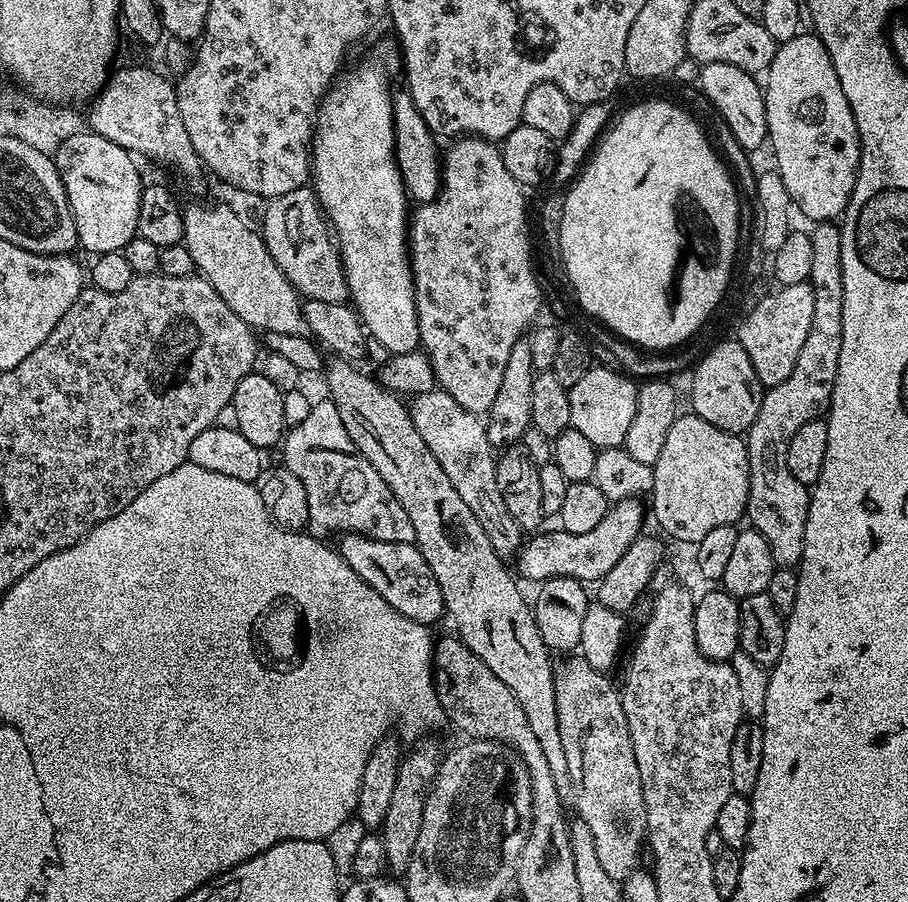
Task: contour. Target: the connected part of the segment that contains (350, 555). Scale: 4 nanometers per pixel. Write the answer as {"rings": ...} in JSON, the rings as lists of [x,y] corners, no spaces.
{"rings":[[[353,532],[343,533],[339,540],[338,551],[346,566],[350,566],[350,570],[354,570],[354,574],[358,574],[366,586],[378,590],[378,594],[382,594],[382,598],[386,598],[386,602],[398,610],[398,614],[406,614],[406,618],[429,626],[435,625],[435,620],[445,619],[444,599],[438,578],[434,578],[434,570],[426,566],[426,558],[422,558],[415,544],[382,542]]]}

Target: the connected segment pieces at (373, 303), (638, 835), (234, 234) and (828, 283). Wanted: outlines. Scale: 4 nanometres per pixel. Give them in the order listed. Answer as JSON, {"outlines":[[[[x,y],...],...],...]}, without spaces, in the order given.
{"outlines":[[[[372,56],[362,61],[353,72],[347,72],[328,89],[320,101],[320,111],[316,113],[310,149],[310,184],[338,241],[351,307],[359,316],[367,335],[379,347],[397,356],[420,348],[420,331],[416,313],[416,284],[412,281],[408,247],[410,197],[404,188],[400,167],[396,165],[392,117],[394,85],[388,81],[388,64],[380,56]]],[[[583,658],[575,659],[566,661],[561,668],[559,665],[554,672],[556,678],[556,705],[558,706],[558,732],[562,734],[562,747],[566,750],[566,762],[570,765],[570,778],[574,778],[574,790],[576,791],[574,811],[576,811],[575,815],[582,822],[586,822],[586,826],[590,826],[590,834],[594,838],[598,859],[606,870],[606,874],[610,874],[610,878],[622,882],[627,876],[637,871],[639,864],[636,863],[640,860],[640,851],[645,851],[648,838],[648,819],[646,818],[646,802],[642,790],[642,778],[638,774],[638,762],[634,758],[634,742],[630,738],[630,726],[626,722],[626,710],[622,710],[620,688],[617,685],[612,685],[605,673],[594,670],[594,666],[590,666]]],[[[192,204],[184,208],[184,239],[183,245],[188,248],[191,258],[195,264],[195,271],[203,276],[205,280],[210,282],[210,286],[214,286],[214,290],[218,290],[218,294],[222,298],[222,302],[226,302],[226,306],[230,306],[230,310],[234,310],[234,314],[238,314],[238,318],[242,318],[242,322],[246,322],[254,330],[261,330],[265,333],[273,332],[274,334],[294,334],[295,336],[303,336],[308,332],[308,323],[304,321],[304,310],[302,307],[302,297],[297,292],[296,287],[289,282],[286,274],[282,274],[282,270],[278,270],[278,262],[274,262],[274,258],[270,258],[270,250],[266,250],[264,245],[264,237],[259,231],[256,232],[235,212],[232,208],[227,208],[224,204]]],[[[820,222],[811,229],[810,235],[814,246],[814,259],[810,265],[807,283],[812,285],[814,294],[814,318],[810,326],[810,334],[806,334],[806,342],[802,342],[802,350],[798,354],[798,362],[794,362],[794,370],[790,370],[790,378],[786,382],[778,382],[778,386],[765,391],[758,418],[748,427],[746,443],[748,445],[748,469],[750,470],[750,490],[748,491],[748,506],[746,520],[751,527],[766,538],[770,546],[770,554],[774,554],[777,568],[795,569],[800,563],[806,542],[806,514],[808,513],[809,485],[798,482],[794,474],[790,474],[790,466],[786,466],[786,450],[790,438],[806,422],[821,419],[832,403],[832,391],[838,374],[838,354],[842,350],[842,238],[840,229],[835,223]]]]}

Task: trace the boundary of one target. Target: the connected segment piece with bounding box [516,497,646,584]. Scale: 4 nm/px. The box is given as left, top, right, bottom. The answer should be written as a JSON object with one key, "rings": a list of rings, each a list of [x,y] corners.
{"rings":[[[637,497],[615,501],[609,507],[608,513],[601,516],[598,526],[596,526],[594,530],[574,533],[561,528],[561,530],[556,532],[546,532],[544,534],[540,532],[533,535],[528,541],[525,541],[524,544],[521,545],[521,549],[517,553],[517,573],[522,578],[524,576],[526,579],[534,581],[534,584],[543,583],[545,580],[556,576],[573,577],[583,584],[599,582],[602,577],[610,572],[611,567],[622,558],[622,555],[626,554],[626,550],[640,538],[643,531],[641,528],[644,522],[644,512],[646,516],[645,505],[643,508],[641,503],[643,503],[643,501]]]}

